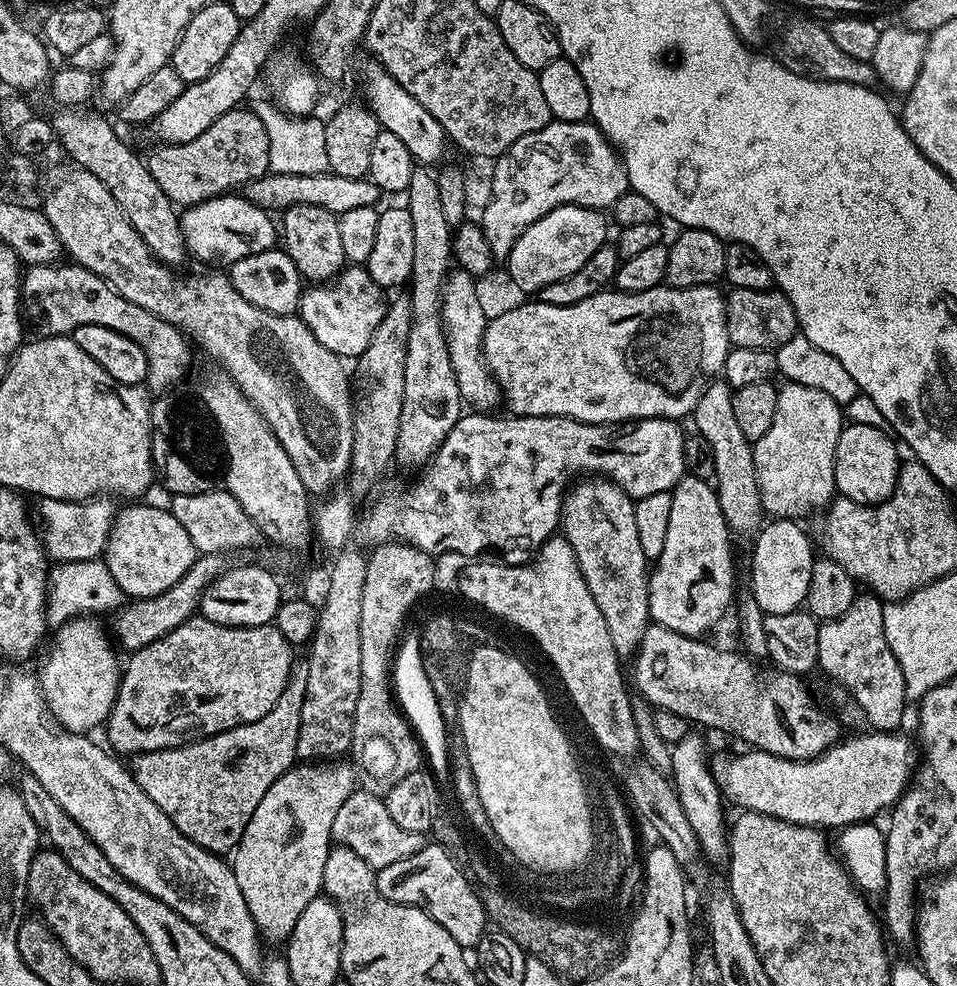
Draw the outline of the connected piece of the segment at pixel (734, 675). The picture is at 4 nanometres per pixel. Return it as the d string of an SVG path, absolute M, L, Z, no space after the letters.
M649 623L634 655L636 665L632 668L632 676L630 672L630 680L634 688L636 683L638 696L653 709L674 710L674 714L682 714L682 718L693 725L705 724L708 728L733 732L748 743L745 745L755 746L759 751L787 760L812 760L841 739L842 733L836 729L835 722L826 713L820 712L818 705L812 704L812 696L797 673L771 670L763 676L747 655L715 648L706 641L704 638L672 632L661 624Z

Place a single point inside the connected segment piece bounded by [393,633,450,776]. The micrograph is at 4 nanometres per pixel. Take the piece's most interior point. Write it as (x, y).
(414, 694)

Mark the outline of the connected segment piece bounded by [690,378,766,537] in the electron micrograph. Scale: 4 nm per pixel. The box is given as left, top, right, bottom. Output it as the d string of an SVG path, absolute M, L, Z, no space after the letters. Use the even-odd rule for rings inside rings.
M723 378L713 380L705 388L702 398L698 398L690 420L691 423L696 423L695 431L698 435L706 438L706 442L710 442L716 471L714 477L716 497L722 506L722 514L728 523L729 533L737 537L738 535L751 537L760 531L766 513L756 481L756 467L752 453L753 441L748 440L746 434L742 434L742 430L738 427L732 401L733 391L734 389Z

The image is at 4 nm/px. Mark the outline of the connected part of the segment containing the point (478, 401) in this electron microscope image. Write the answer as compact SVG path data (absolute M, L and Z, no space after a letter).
M456 270L449 275L440 301L440 322L444 326L444 335L448 337L450 360L458 379L461 401L467 407L474 407L471 409L475 411L488 412L498 402L501 403L502 393L484 360L484 331L489 319L482 314L475 286L476 280L468 272Z

